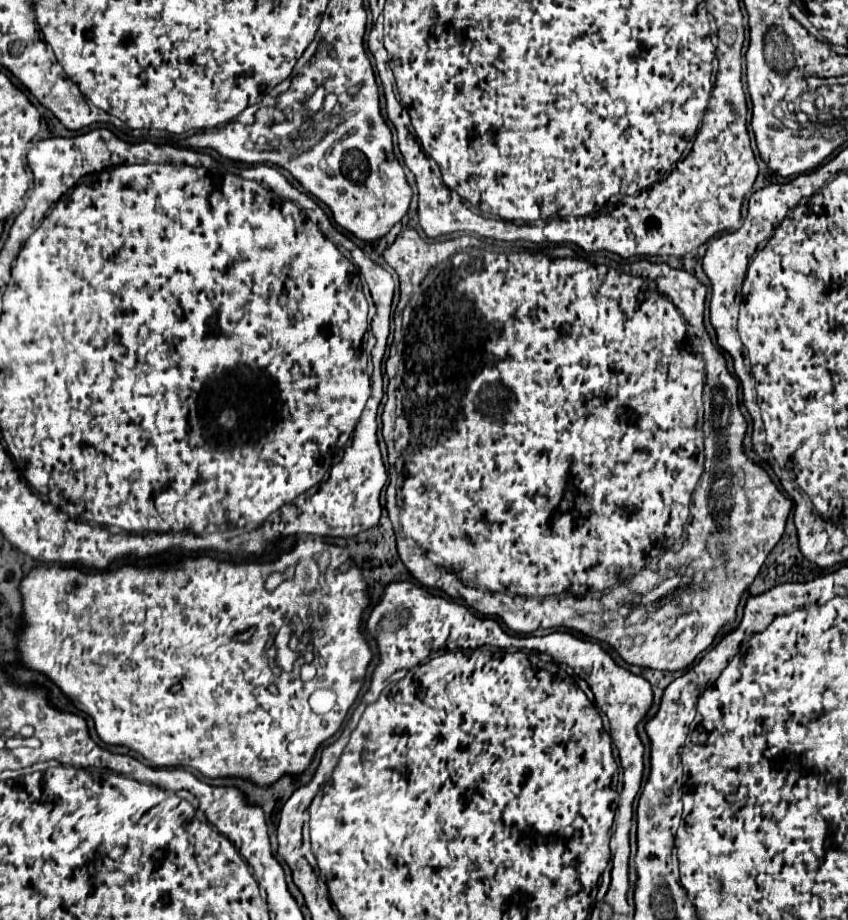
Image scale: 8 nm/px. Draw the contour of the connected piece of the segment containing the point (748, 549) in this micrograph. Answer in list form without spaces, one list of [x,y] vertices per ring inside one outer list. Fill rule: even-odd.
[[[414,229],[400,231],[396,241],[384,251],[384,259],[400,277],[402,295],[408,295],[406,305],[396,315],[394,343],[390,361],[386,361],[388,401],[382,413],[382,437],[388,447],[390,481],[398,481],[390,483],[386,491],[386,509],[394,525],[398,555],[412,577],[428,589],[444,591],[450,599],[458,597],[458,601],[464,601],[482,615],[498,615],[508,625],[508,629],[516,633],[564,627],[612,645],[612,649],[630,665],[658,671],[678,671],[692,665],[692,661],[702,651],[712,647],[718,631],[736,619],[736,607],[742,593],[754,581],[768,553],[780,541],[788,513],[792,509],[792,501],[788,501],[776,489],[768,473],[760,465],[752,463],[742,451],[746,419],[738,407],[738,381],[730,375],[724,355],[712,345],[704,329],[706,287],[688,271],[672,269],[666,263],[650,263],[652,279],[658,281],[658,291],[670,299],[666,301],[666,297],[662,297],[658,291],[652,291],[646,281],[638,277],[638,273],[630,273],[630,265],[606,267],[586,259],[550,257],[530,251],[496,253],[482,249],[478,253],[478,241],[464,241],[462,237],[442,243],[428,243]],[[682,315],[688,321],[692,333],[700,339],[702,353],[692,345]],[[702,355],[706,361],[706,433],[702,429]],[[750,497],[758,497],[758,519],[754,513],[754,499]],[[682,567],[692,567],[696,571],[702,569],[702,583],[698,587],[684,589],[682,595],[674,593],[674,589],[666,593],[668,579],[674,579],[674,575],[678,577]]]

